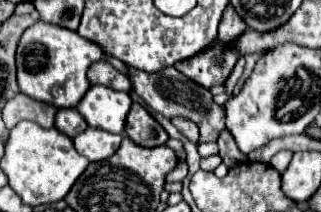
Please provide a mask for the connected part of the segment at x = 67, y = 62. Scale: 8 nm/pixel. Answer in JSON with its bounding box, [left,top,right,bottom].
[16,20,102,108]

